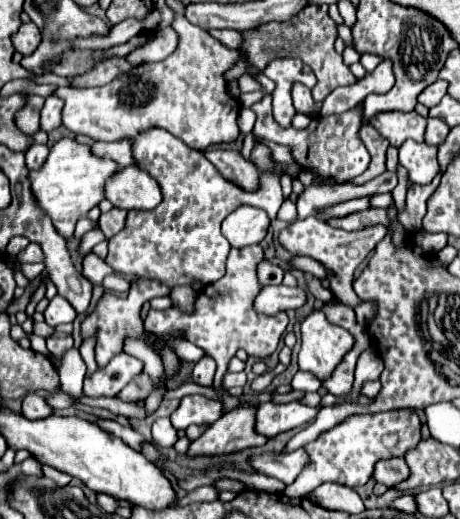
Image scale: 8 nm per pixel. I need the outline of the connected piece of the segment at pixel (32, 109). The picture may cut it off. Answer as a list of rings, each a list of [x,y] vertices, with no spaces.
[[[30,95],[28,97],[28,105],[16,115],[16,123],[18,123],[18,127],[24,133],[34,135],[34,133],[40,131],[40,111],[42,111],[42,105],[44,105],[44,97]]]

